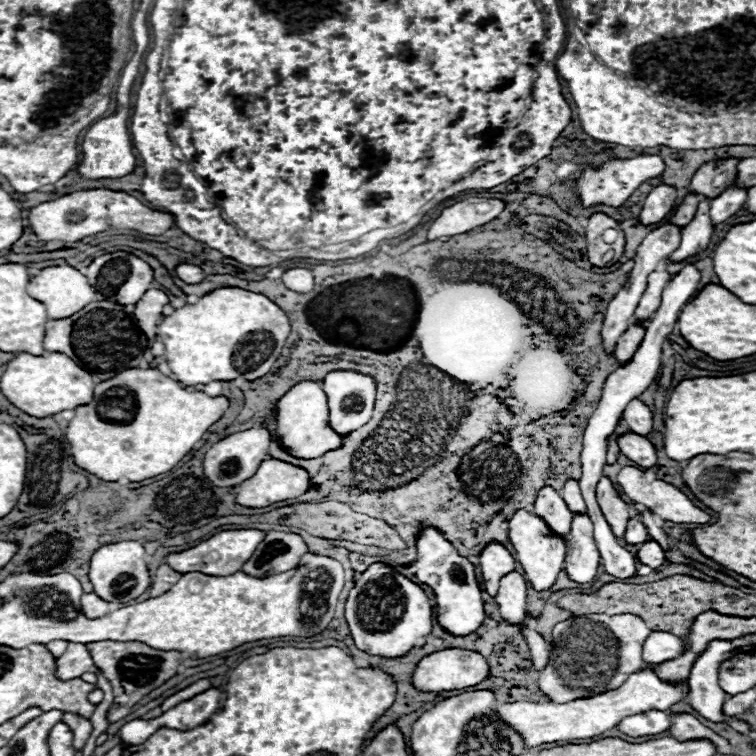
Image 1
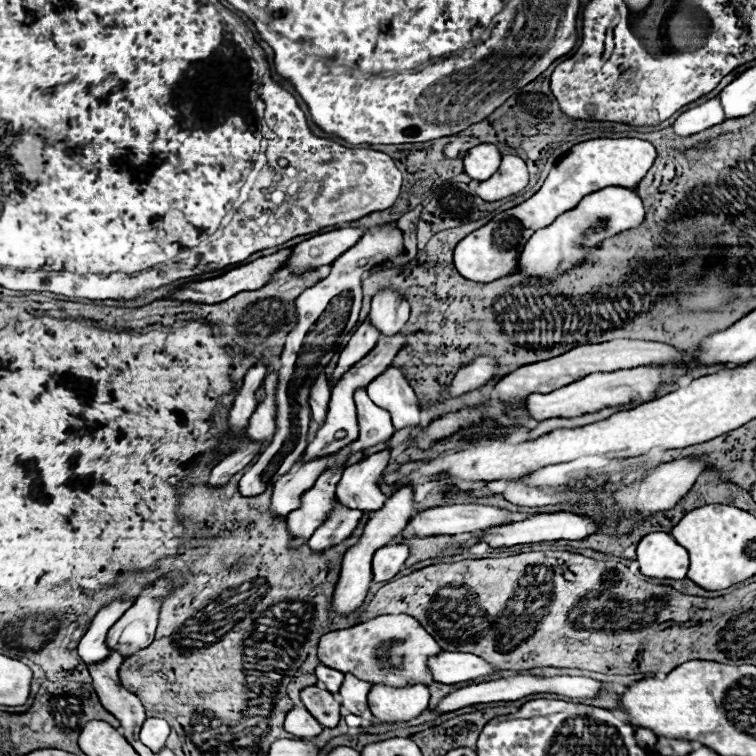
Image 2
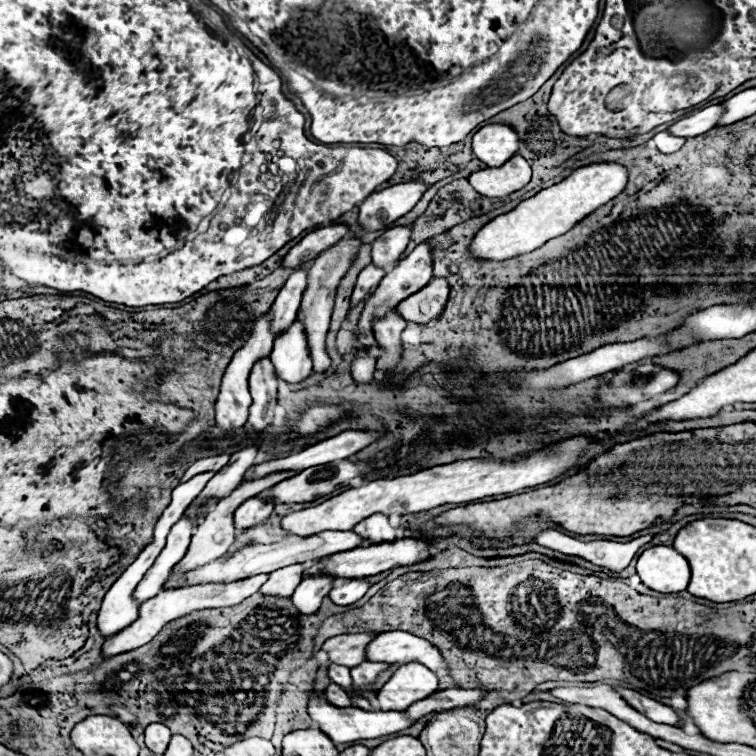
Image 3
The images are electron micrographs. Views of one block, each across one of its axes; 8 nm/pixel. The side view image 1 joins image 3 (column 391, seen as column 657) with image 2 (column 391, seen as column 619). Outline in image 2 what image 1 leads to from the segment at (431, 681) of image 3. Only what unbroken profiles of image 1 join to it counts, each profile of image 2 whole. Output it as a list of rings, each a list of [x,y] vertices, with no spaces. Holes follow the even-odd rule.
[[[414,684],[408,688],[372,686],[368,692],[368,706],[376,720],[382,722],[408,722],[418,718],[428,708],[428,688]]]

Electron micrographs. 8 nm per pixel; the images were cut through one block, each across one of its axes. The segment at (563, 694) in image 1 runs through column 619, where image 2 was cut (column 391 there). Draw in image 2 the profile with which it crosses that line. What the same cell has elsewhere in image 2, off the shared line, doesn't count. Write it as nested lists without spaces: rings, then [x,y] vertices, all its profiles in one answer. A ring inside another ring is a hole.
[[[386,614],[352,628],[328,632],[326,636],[320,638],[318,644],[318,658],[322,664],[340,670],[344,674],[352,672],[364,682],[386,684],[392,688],[404,688],[412,684],[430,686],[434,678],[428,668],[428,658],[438,656],[440,652],[442,648],[420,626],[416,618],[398,614]]]

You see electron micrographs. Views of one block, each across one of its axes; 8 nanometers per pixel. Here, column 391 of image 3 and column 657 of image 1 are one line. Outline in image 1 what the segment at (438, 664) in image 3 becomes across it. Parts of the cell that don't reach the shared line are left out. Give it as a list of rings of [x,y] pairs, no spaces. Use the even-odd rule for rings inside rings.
[[[652,632],[648,640],[644,642],[644,662],[650,664],[662,664],[664,660],[674,660],[676,656],[684,654],[686,642],[684,638],[678,638],[670,632]]]

